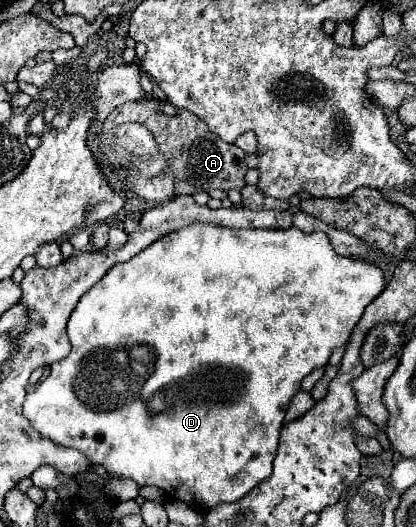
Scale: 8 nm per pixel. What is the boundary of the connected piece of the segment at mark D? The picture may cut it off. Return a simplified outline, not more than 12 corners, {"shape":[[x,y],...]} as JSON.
{"shape":[[174,230],[26,396],[204,510],[270,476],[384,286],[322,232]]}

